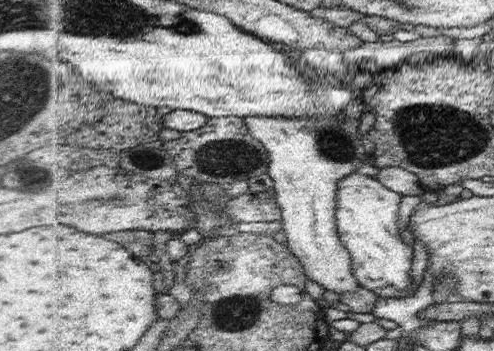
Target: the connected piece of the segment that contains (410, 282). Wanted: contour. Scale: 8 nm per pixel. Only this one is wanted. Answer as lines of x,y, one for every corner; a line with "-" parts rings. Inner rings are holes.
353,173
341,181
338,199
338,231
352,252
360,284
380,297
402,298
418,290
413,277
415,249
402,239
398,227
404,199
401,192
394,191
376,176

